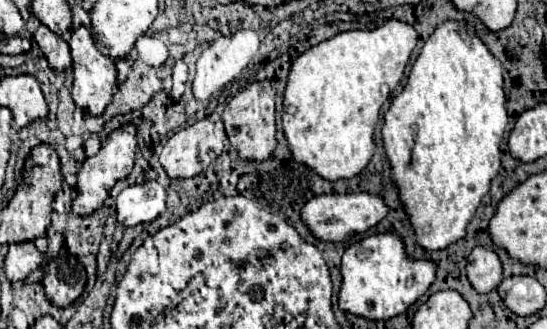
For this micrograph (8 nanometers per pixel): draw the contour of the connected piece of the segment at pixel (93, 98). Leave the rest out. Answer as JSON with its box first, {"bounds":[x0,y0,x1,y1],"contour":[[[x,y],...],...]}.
{"bounds":[68,28,118,116],"contour":[[[78,28],[78,30],[72,30],[72,36],[68,40],[68,46],[72,50],[72,68],[74,68],[74,86],[72,86],[72,98],[76,102],[76,106],[82,108],[84,114],[90,114],[90,116],[98,116],[106,110],[106,106],[110,104],[112,96],[114,96],[114,88],[118,86],[116,82],[116,62],[108,56],[104,56],[94,40],[92,40],[92,34],[88,28]]]}

